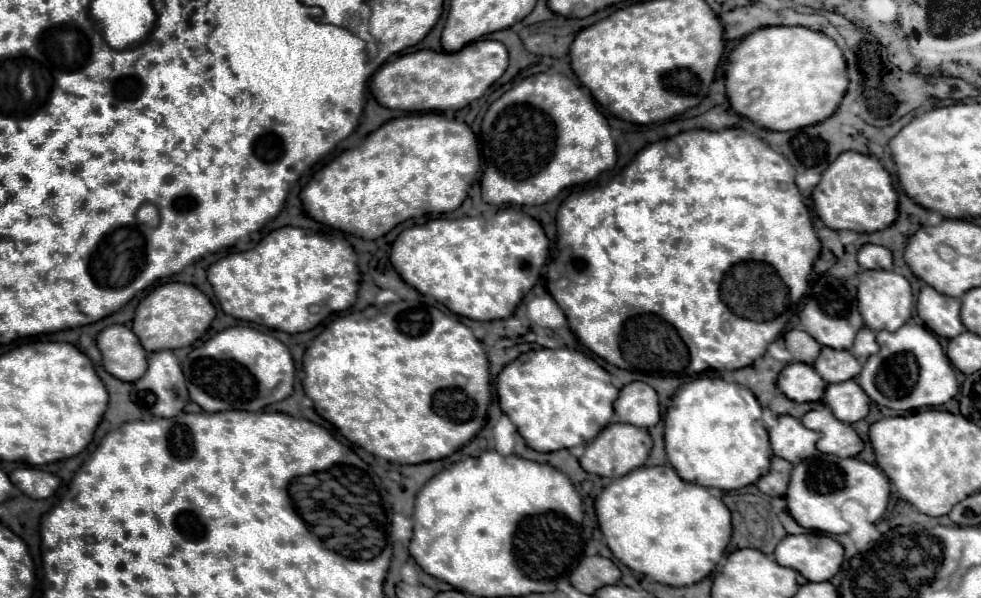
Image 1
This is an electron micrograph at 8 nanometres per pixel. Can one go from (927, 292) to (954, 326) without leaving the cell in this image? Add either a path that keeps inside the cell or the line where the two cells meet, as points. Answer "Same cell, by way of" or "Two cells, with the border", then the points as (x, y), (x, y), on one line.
Same cell, by way of (954, 325)

